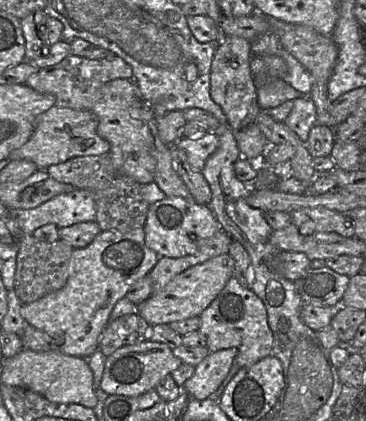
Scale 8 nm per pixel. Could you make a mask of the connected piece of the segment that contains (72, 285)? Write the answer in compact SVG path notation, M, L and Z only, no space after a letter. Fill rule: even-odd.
M140 227L128 232L101 231L86 247L73 249L66 285L38 301L22 304L21 316L28 324L48 333L54 339L60 352L88 359L99 350L100 337L110 322L110 315L115 304L125 298L129 289L139 279L149 275L157 262L158 255L145 244L144 228Z

